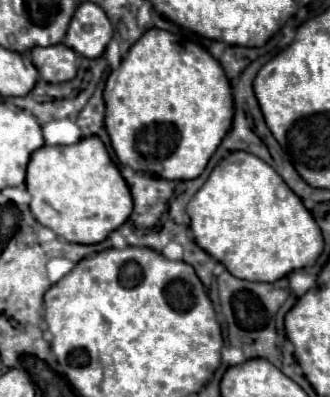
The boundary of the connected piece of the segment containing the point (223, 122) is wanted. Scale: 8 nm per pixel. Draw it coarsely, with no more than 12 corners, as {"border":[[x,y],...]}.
{"border":[[148,29],[104,87],[116,157],[196,179],[234,117],[220,63]]}

